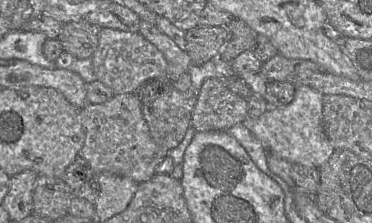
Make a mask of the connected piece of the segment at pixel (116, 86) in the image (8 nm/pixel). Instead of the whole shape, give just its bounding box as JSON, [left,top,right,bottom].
[91,28,167,95]

